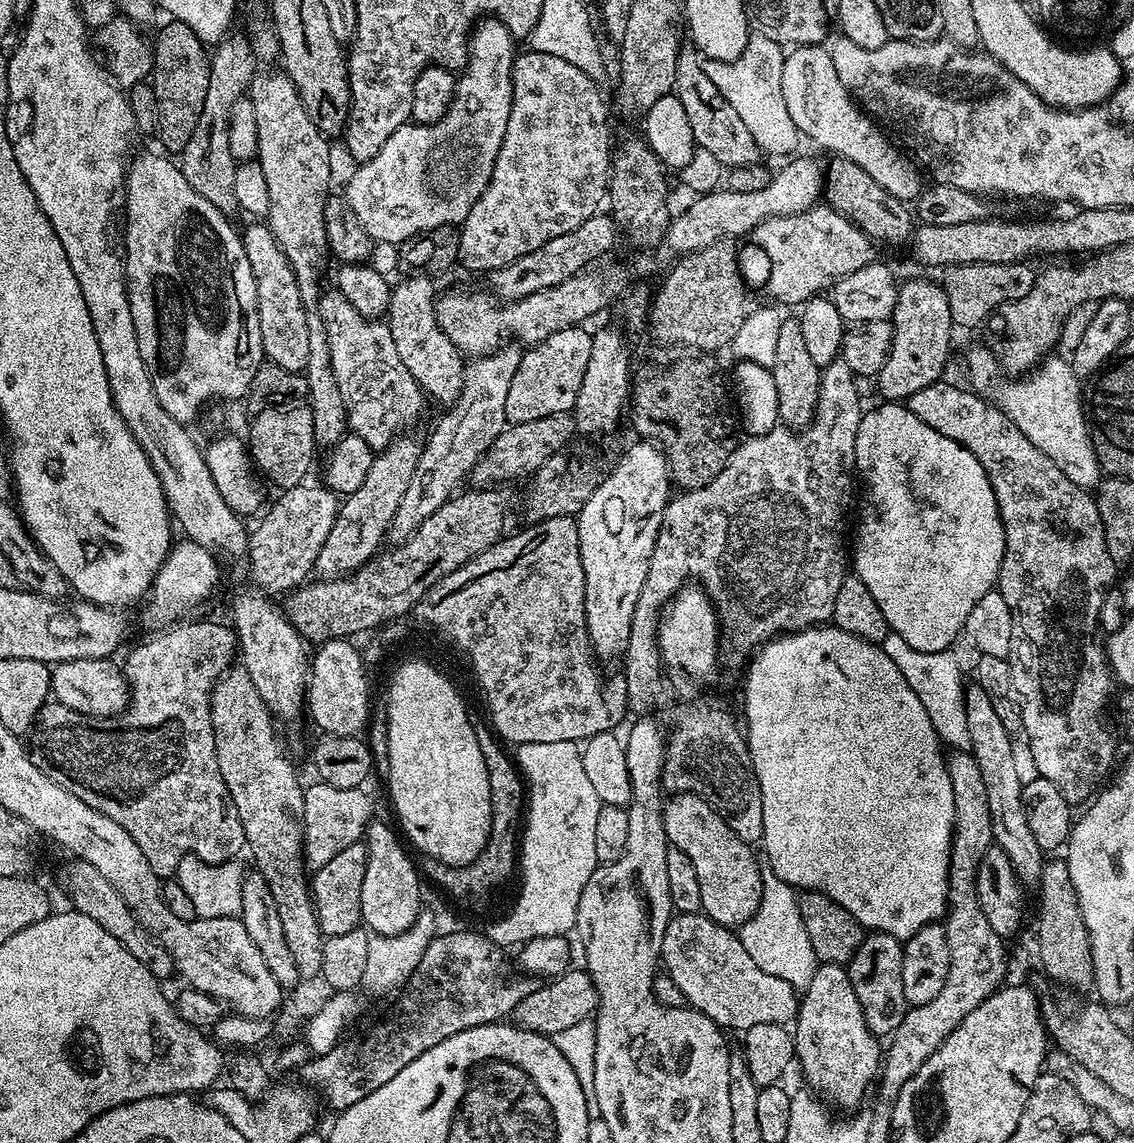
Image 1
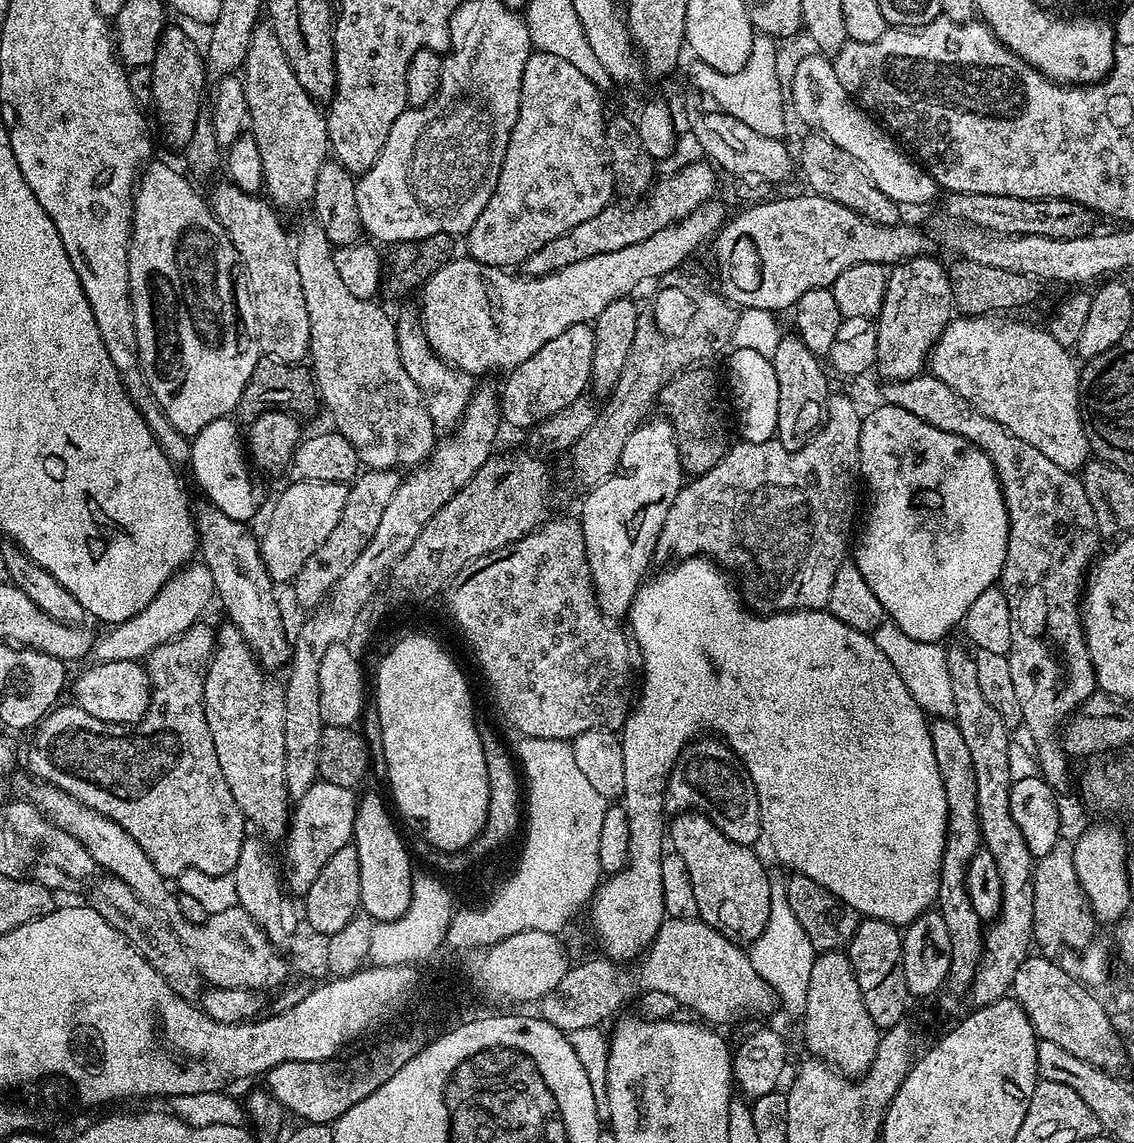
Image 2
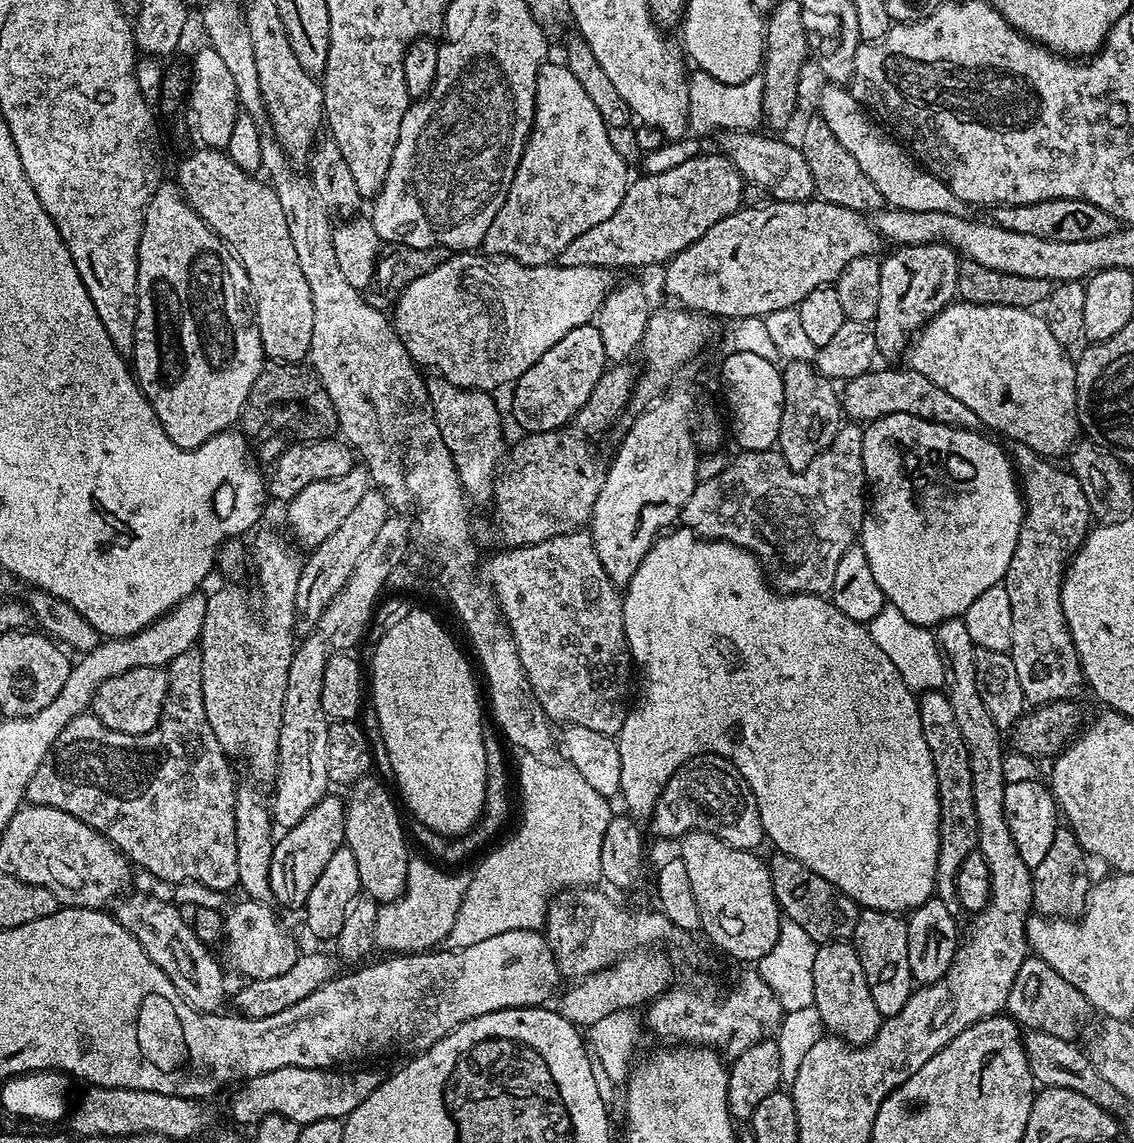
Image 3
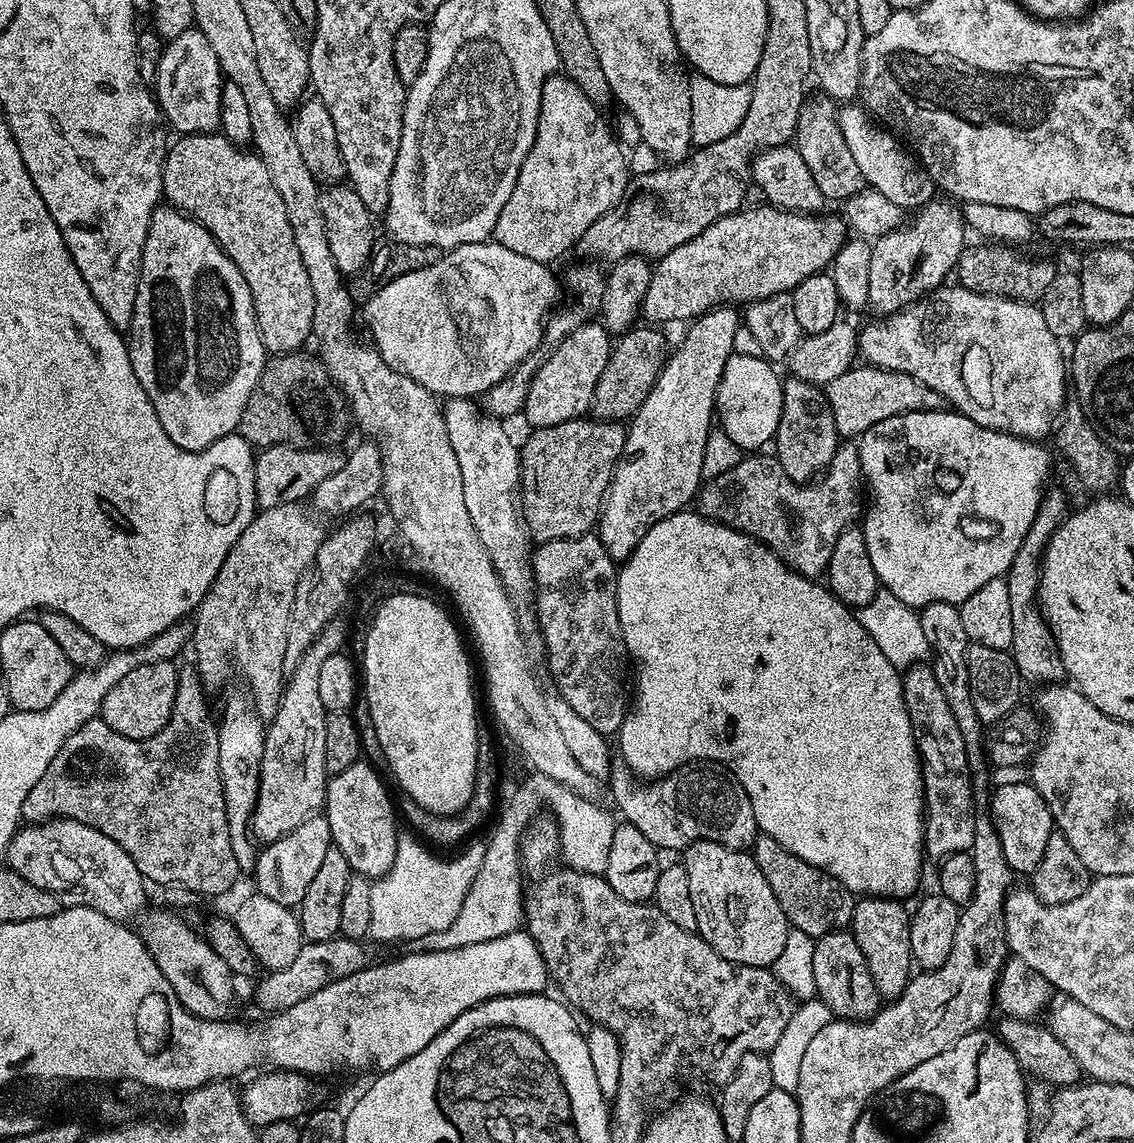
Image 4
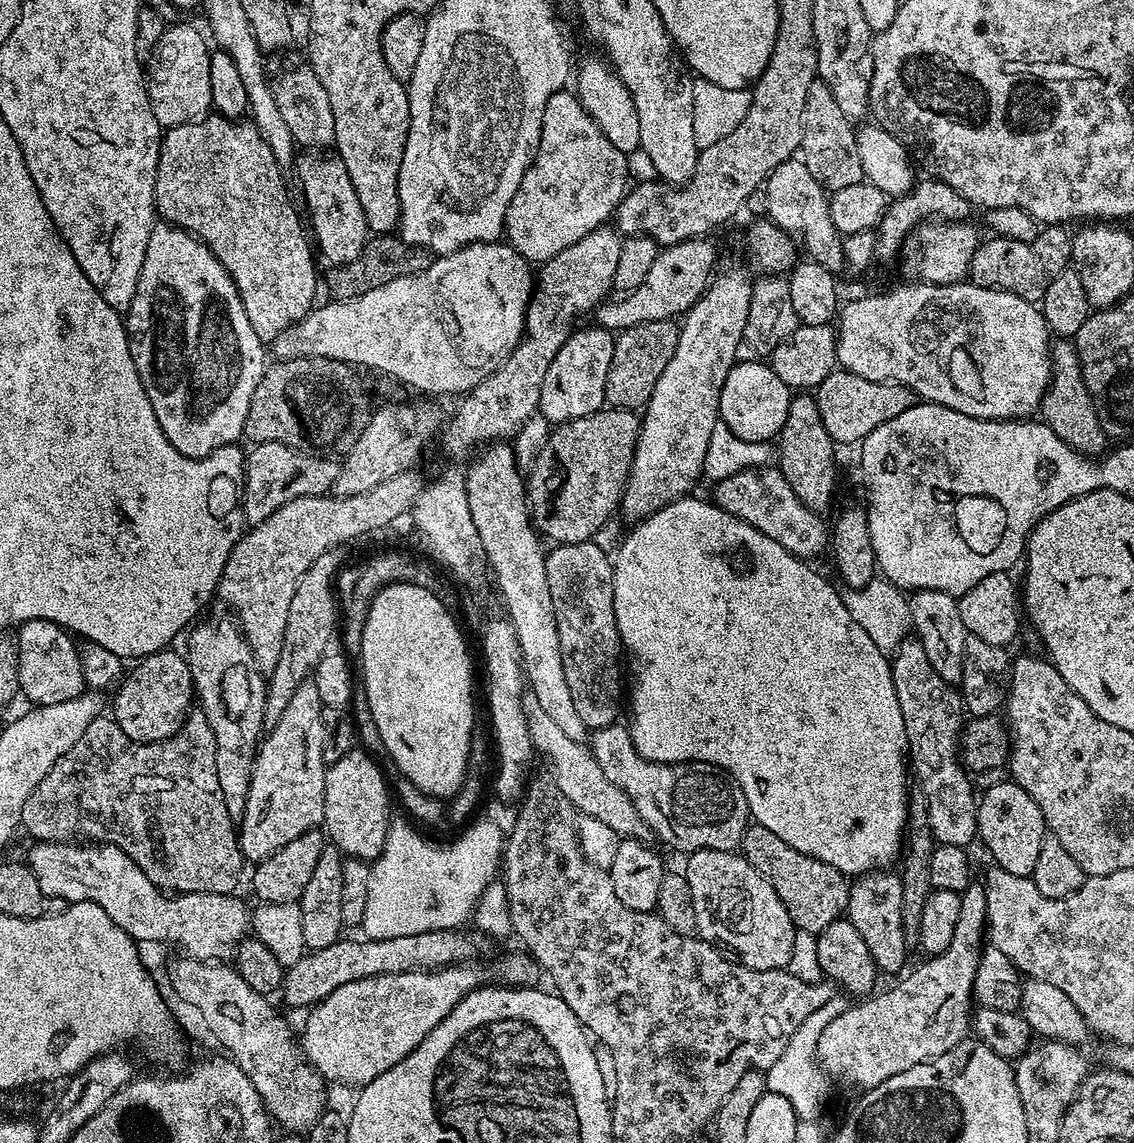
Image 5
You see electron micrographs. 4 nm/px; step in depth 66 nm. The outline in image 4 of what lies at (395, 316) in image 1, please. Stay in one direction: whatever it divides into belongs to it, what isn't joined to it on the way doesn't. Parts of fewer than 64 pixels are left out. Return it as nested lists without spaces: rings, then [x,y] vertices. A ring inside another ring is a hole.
[[[451,397],[445,401],[442,411],[450,446],[457,455],[458,468],[462,477],[462,496],[465,499],[466,510],[470,520],[482,539],[483,548],[494,564],[495,572],[499,574],[504,589],[514,602],[516,616],[519,618],[520,631],[525,637],[535,637],[538,632],[538,621],[531,598],[535,593],[535,576],[532,572],[531,553],[532,542],[522,517],[522,501],[520,499],[520,451],[507,430],[502,426],[503,421],[497,417],[485,414],[481,407],[469,397]]]

